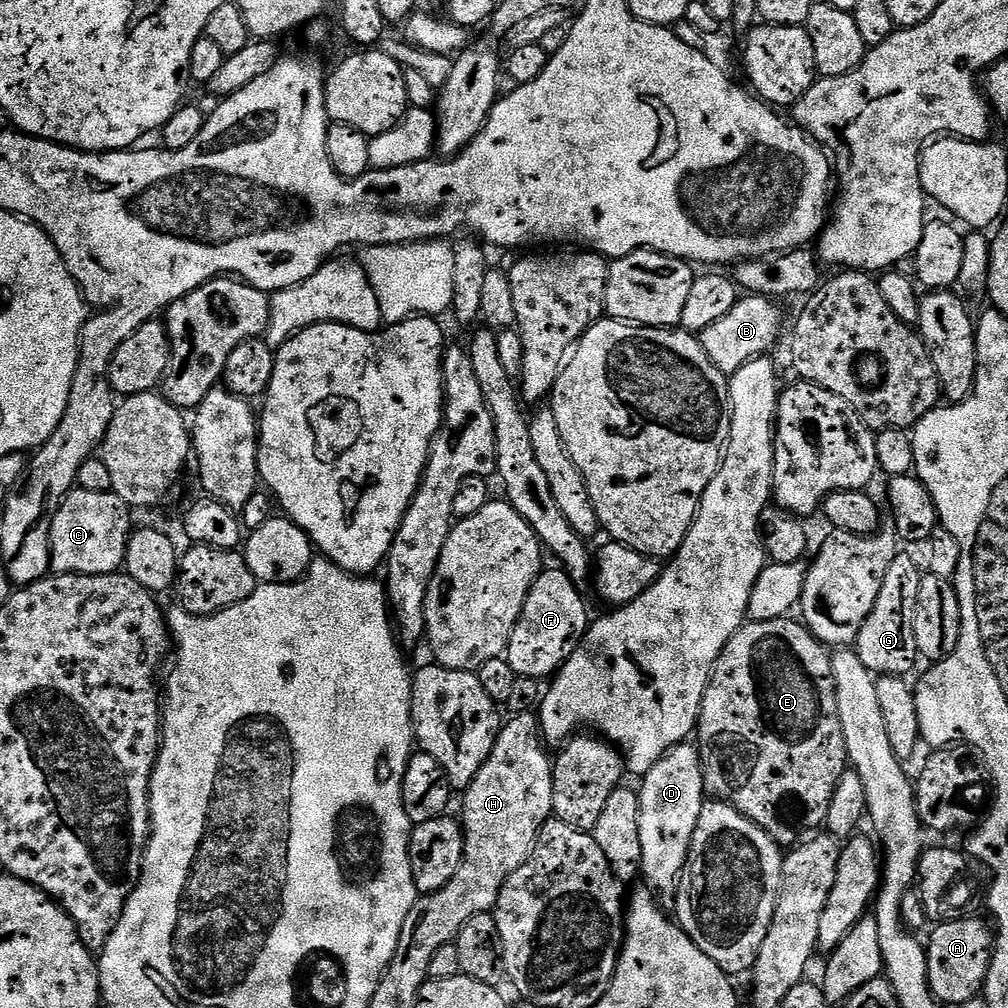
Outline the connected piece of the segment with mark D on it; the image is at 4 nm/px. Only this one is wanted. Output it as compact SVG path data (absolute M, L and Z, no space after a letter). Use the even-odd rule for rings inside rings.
M692 742L676 745L642 777L639 784L642 876L657 893L672 894L684 873L694 832L706 803L704 763L700 760L699 747Z

